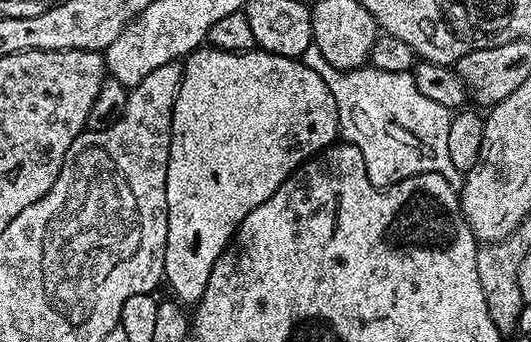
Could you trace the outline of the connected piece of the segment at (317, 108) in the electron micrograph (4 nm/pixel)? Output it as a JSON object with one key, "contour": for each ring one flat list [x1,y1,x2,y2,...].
{"contour":[[200,47,186,58,183,65,183,78,179,94,173,107,173,127,171,128,171,150,169,151,169,171,167,172,167,242,165,243,165,267,163,276,166,284,171,284,171,289,176,298,184,306,194,307,199,304,201,295,205,293,205,287,209,283,209,275,213,271,213,263,227,250,227,244,234,237,239,224,285,179,294,169,298,169,305,161,310,161,315,154,327,148,340,136,339,116,337,115,337,103,333,99,333,91,325,87,325,79,317,75,317,71,303,64,302,60,293,57,282,57,262,51,248,51,246,53,223,53,220,49]]}

